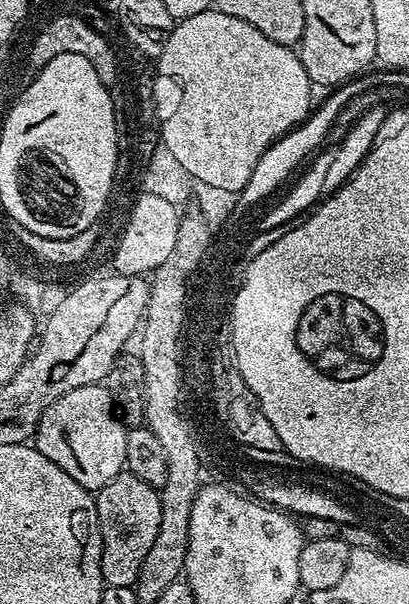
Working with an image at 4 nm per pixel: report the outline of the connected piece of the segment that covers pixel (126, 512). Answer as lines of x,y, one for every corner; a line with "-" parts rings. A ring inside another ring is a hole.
126,471
115,477
104,489
98,490
95,506
99,530
103,536
101,575
104,586
134,586
137,571
141,571
141,563
145,563
145,555
149,547
153,547
153,539
157,539
157,527
161,527
159,495
160,490

